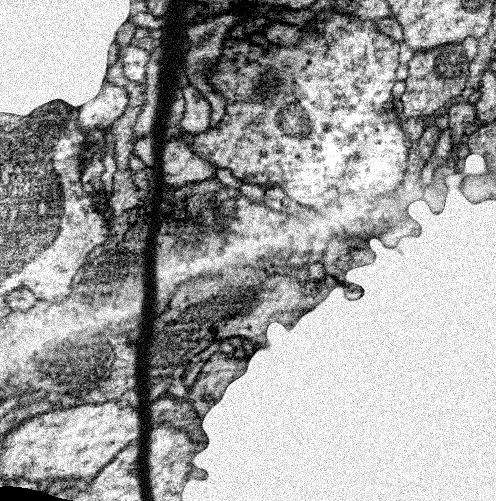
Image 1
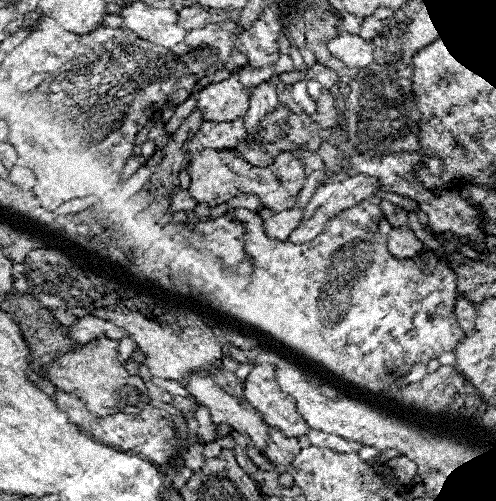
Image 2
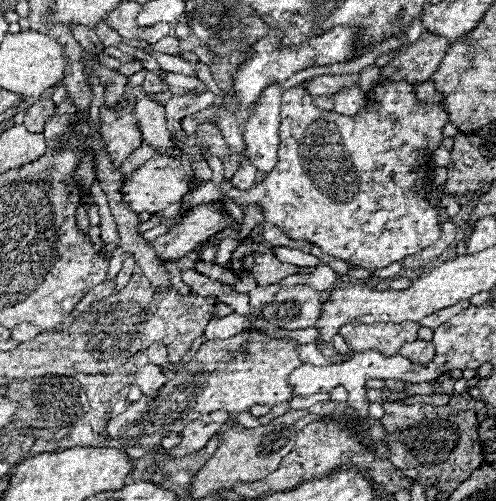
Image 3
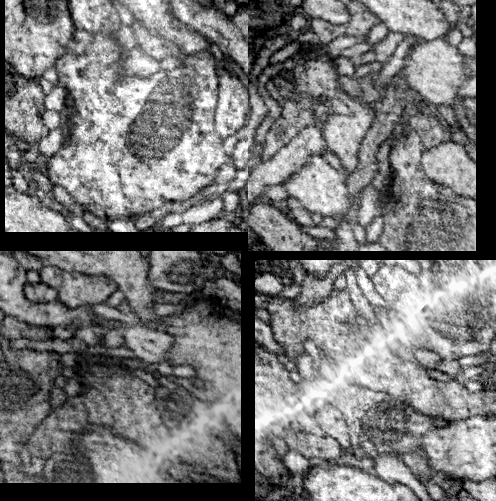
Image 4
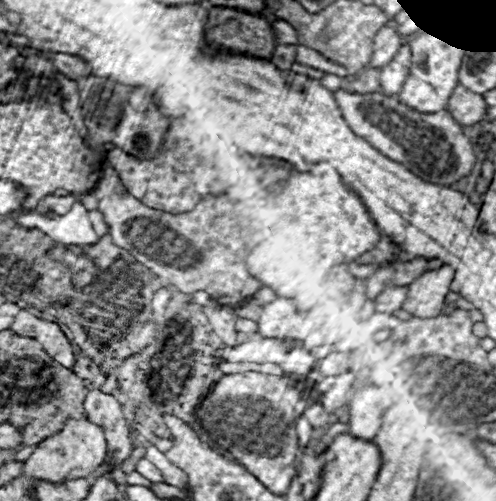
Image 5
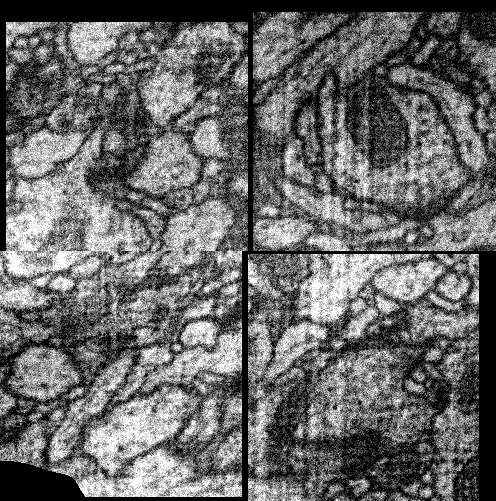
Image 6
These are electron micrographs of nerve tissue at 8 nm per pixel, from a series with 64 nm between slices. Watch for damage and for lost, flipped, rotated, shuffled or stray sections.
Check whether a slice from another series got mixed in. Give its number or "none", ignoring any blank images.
5

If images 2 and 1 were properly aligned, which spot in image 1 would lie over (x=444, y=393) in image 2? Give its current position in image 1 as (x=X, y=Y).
(x=427, y=77)

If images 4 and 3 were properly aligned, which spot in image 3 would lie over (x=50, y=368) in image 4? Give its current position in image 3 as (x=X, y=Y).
(x=399, y=422)

